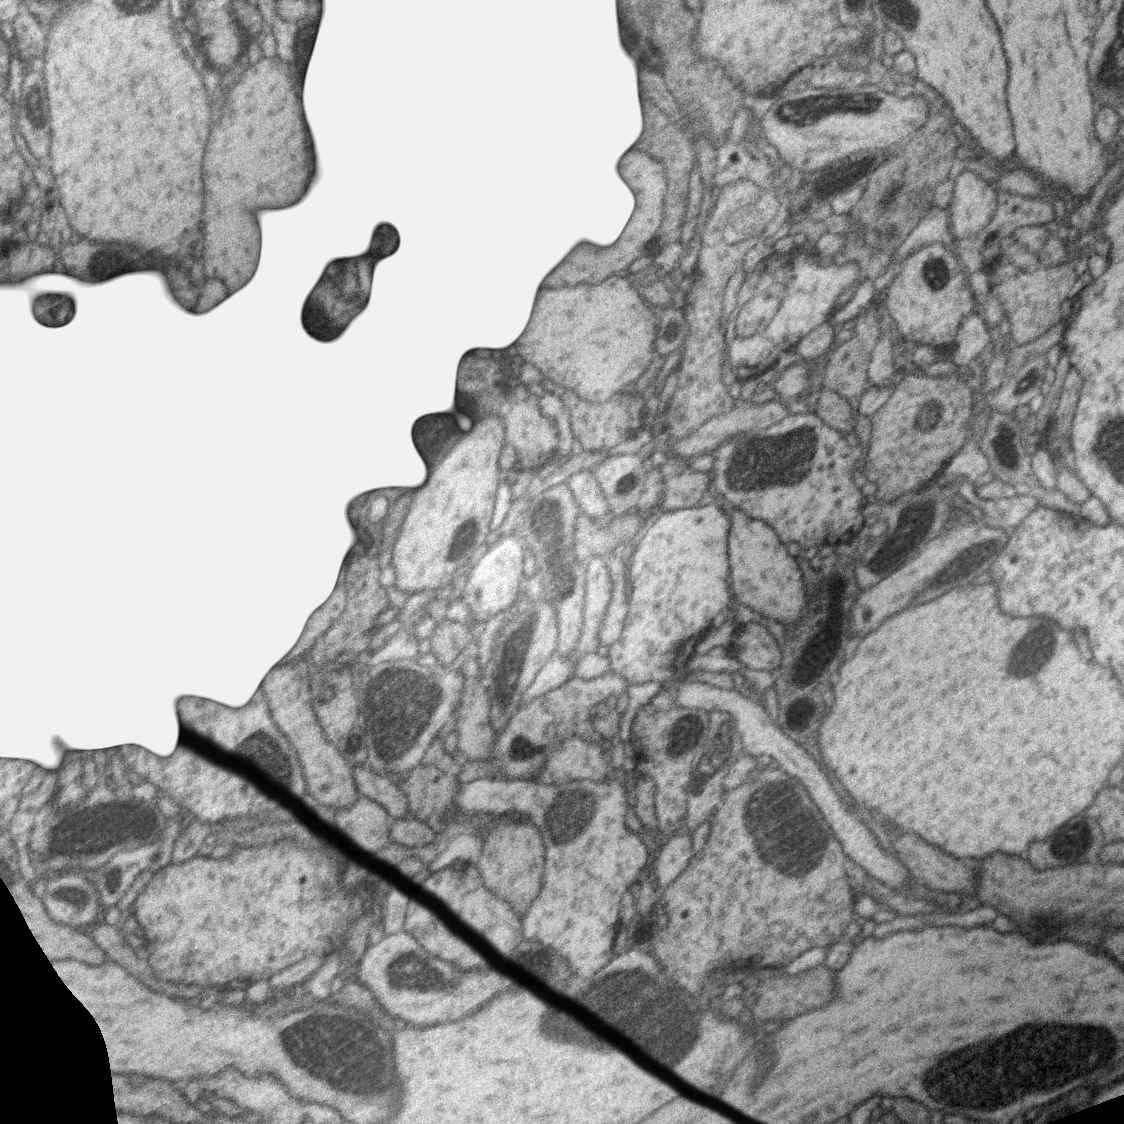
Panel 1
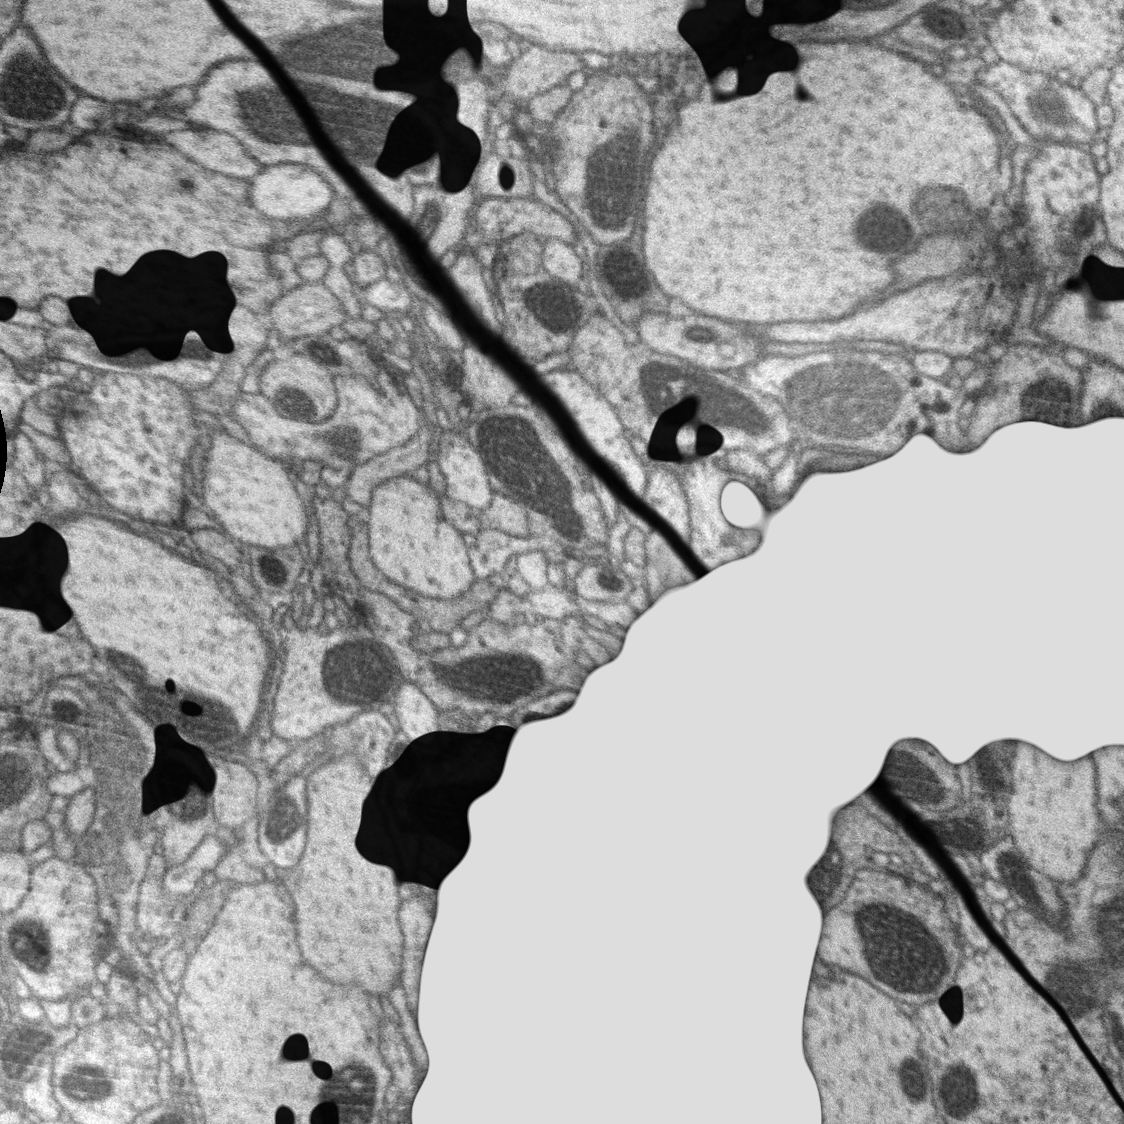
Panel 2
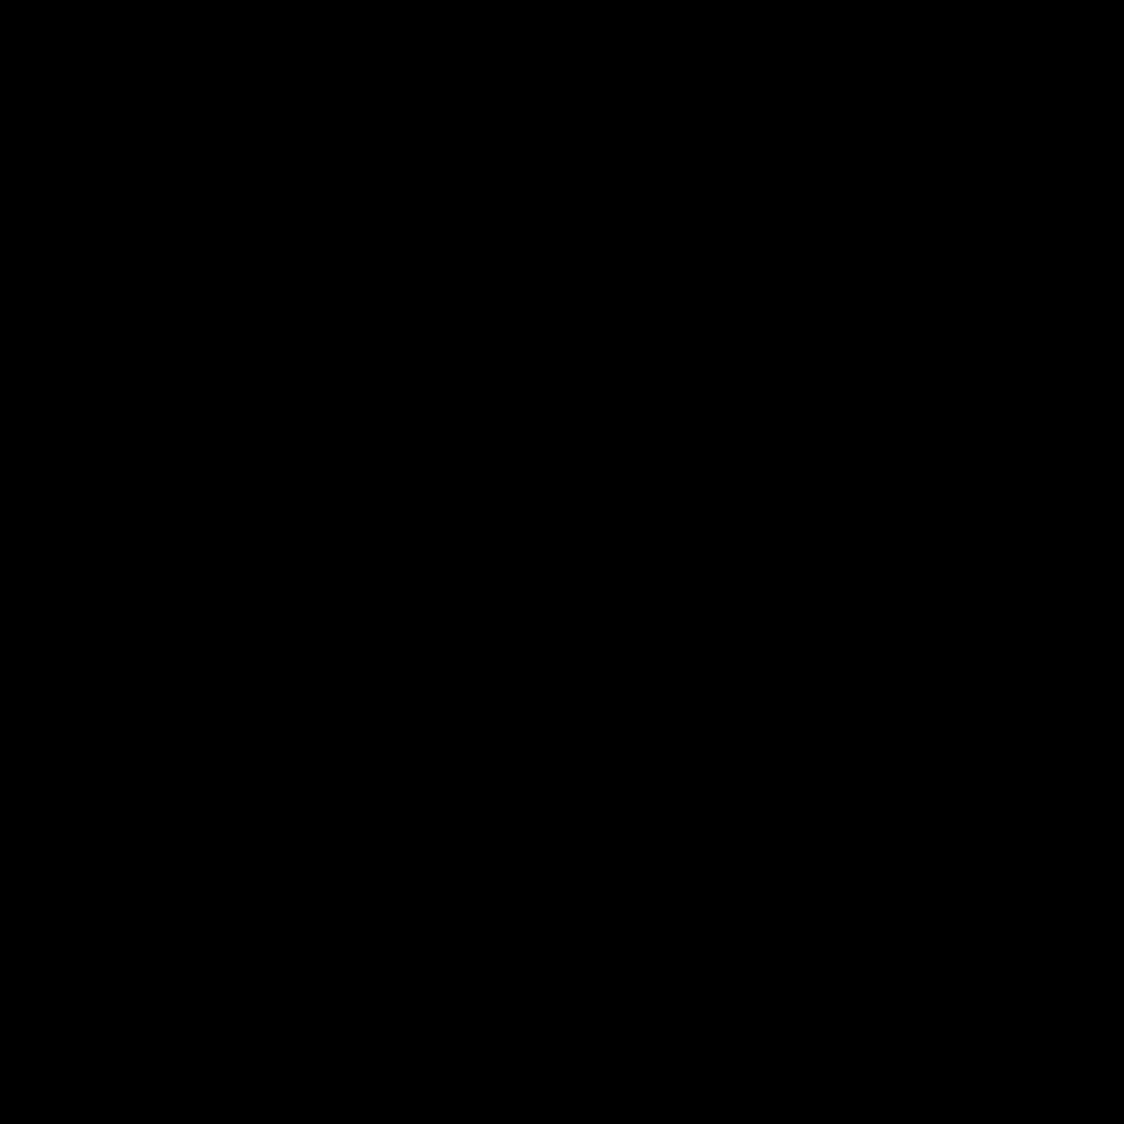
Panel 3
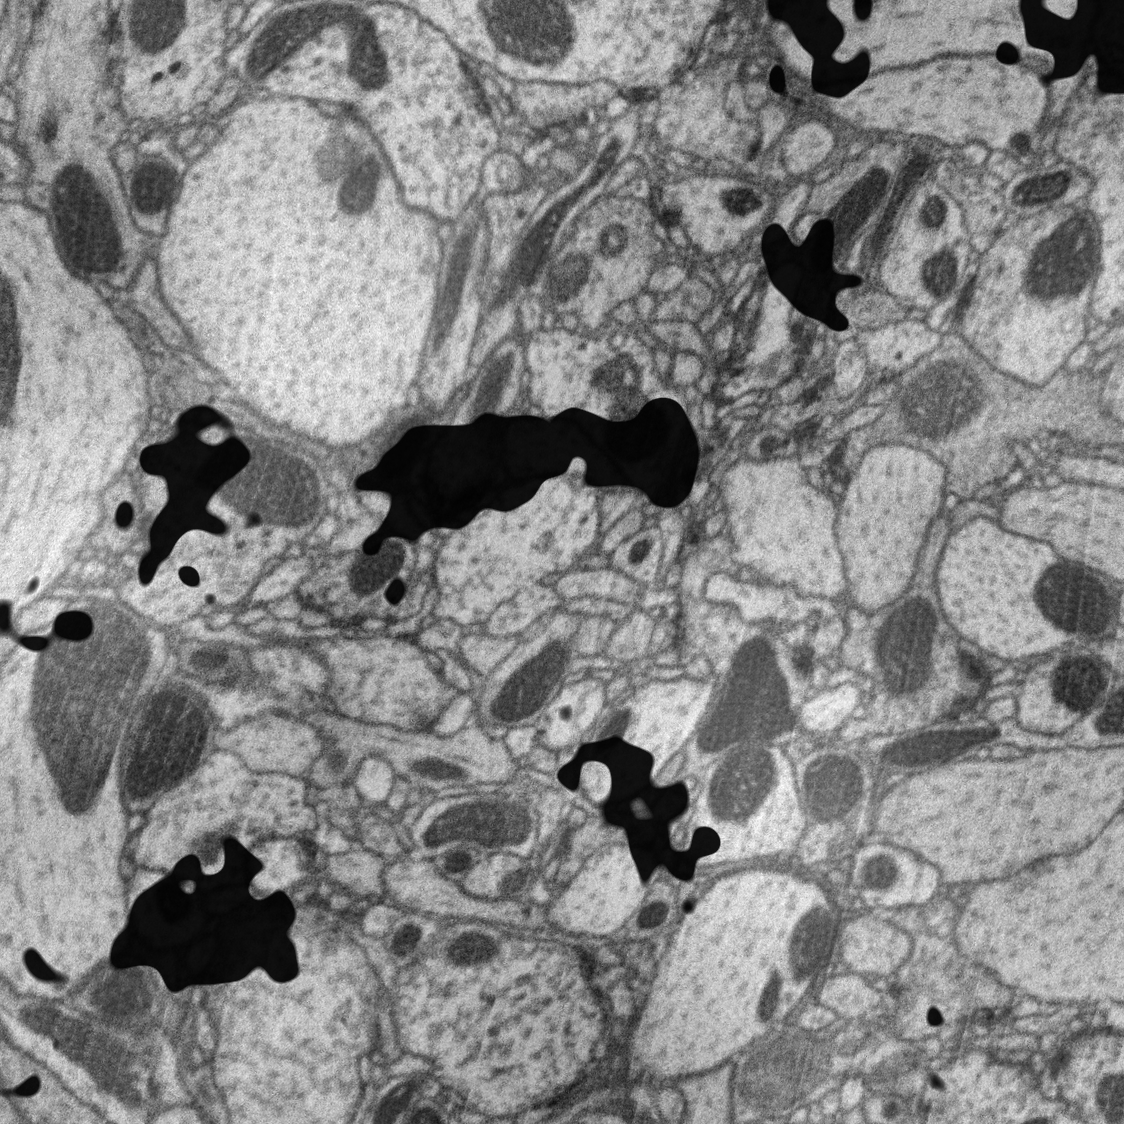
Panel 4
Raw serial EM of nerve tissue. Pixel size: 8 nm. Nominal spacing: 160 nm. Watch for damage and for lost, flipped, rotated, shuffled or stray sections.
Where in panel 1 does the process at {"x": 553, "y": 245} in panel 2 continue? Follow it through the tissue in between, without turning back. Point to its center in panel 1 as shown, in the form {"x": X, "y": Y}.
{"x": 676, "y": 853}

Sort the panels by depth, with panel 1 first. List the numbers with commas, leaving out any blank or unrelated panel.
1, 4, 2

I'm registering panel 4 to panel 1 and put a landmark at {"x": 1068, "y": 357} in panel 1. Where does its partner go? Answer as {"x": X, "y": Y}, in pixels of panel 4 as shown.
{"x": 632, "y": 88}

